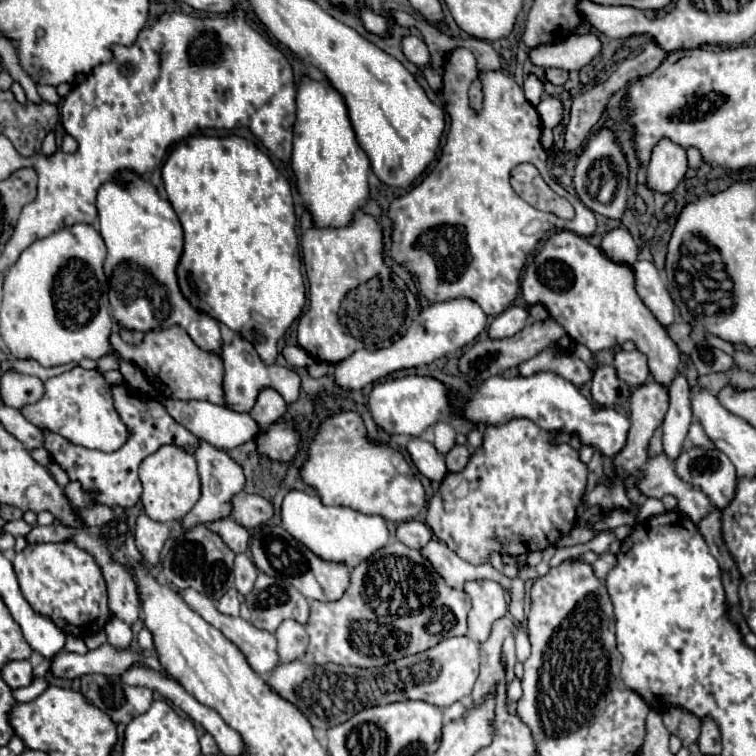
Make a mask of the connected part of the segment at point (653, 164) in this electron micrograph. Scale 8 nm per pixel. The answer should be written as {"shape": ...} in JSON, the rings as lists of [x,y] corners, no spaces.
{"shape":[[[661,139],[647,165],[647,185],[659,193],[671,193],[687,173],[685,149],[669,139]]]}

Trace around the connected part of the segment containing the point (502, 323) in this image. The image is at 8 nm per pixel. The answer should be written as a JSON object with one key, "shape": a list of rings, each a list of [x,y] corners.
{"shape":[[[509,307],[501,315],[497,315],[489,325],[489,337],[491,339],[505,339],[519,333],[527,323],[527,311],[523,307]]]}

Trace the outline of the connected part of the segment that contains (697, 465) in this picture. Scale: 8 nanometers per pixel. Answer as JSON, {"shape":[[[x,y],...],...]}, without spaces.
{"shape":[[[691,447],[691,449],[683,449],[683,455],[679,455],[679,459],[675,461],[675,471],[679,475],[679,479],[683,479],[685,483],[693,485],[693,487],[701,487],[701,491],[711,499],[713,505],[717,505],[719,509],[727,507],[731,503],[731,499],[735,497],[735,483],[737,483],[737,475],[735,475],[735,467],[733,463],[727,459],[727,455],[723,455],[719,449],[713,451],[705,451],[701,447]]]}

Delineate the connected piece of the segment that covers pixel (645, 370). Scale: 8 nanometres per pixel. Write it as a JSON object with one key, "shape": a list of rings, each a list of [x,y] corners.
{"shape":[[[619,351],[615,355],[615,369],[619,377],[629,383],[629,385],[643,385],[649,379],[649,367],[647,367],[647,357],[641,351]]]}

